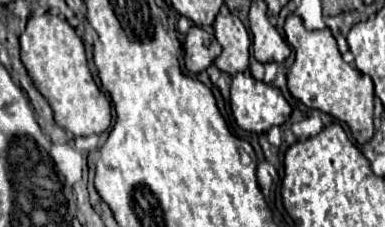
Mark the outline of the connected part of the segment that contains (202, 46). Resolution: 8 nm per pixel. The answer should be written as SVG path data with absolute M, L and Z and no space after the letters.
M191 27L185 39L185 67L189 73L199 73L207 69L221 53L221 45L215 35L201 29Z

